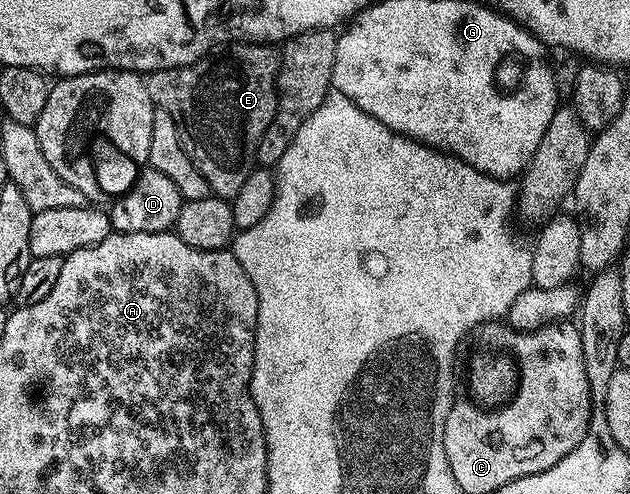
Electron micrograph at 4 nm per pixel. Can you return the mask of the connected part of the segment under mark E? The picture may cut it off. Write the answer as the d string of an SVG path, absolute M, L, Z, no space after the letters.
M253 42L235 43L227 52L230 52L227 56L222 56L211 64L209 59L203 58L196 64L189 64L187 68L169 68L149 73L145 81L155 108L168 110L168 114L172 114L178 121L183 145L190 153L196 170L200 170L200 174L208 182L211 193L223 198L233 198L240 186L244 186L244 178L248 178L248 174L254 171L258 143L264 130L268 130L274 111L278 108L276 81L280 56L273 47Z

